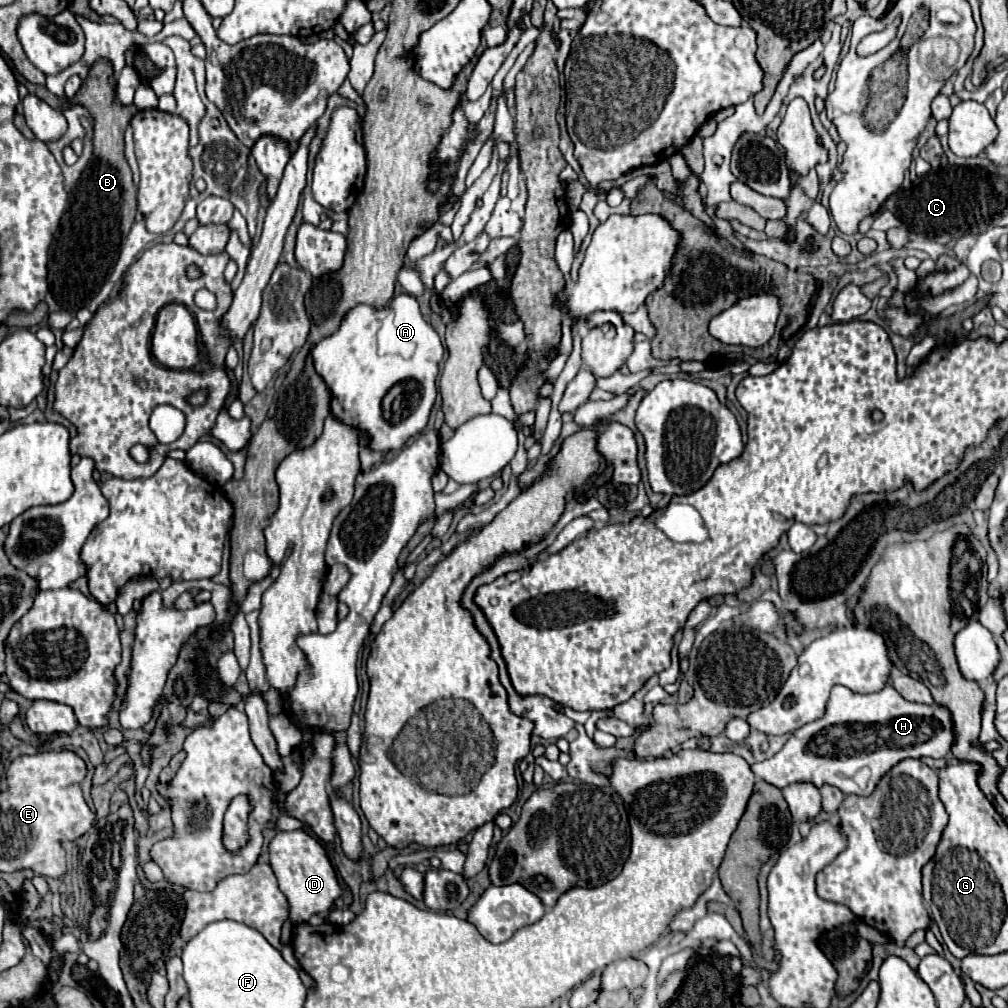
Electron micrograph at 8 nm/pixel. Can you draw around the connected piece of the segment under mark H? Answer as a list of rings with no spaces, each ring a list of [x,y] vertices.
[[[833,686],[825,714],[791,734],[773,758],[751,764],[751,770],[777,788],[793,782],[815,782],[817,788],[831,784],[843,794],[869,796],[897,762],[923,756],[945,758],[953,744],[951,712],[937,702],[907,702],[893,686],[873,694],[855,694],[845,686]]]

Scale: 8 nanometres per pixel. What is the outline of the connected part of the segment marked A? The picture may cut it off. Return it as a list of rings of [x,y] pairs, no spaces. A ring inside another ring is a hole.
[[[395,296],[383,310],[355,306],[341,328],[315,344],[311,354],[333,394],[331,412],[345,424],[365,430],[371,438],[371,450],[401,450],[411,436],[427,426],[445,348],[439,334],[423,320],[413,296]]]

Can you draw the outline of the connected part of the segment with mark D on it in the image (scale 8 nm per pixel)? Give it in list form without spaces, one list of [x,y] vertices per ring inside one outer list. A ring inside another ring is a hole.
[[[305,830],[277,832],[275,838],[269,842],[269,856],[279,888],[289,900],[289,918],[293,924],[307,922],[313,914],[329,912],[333,902],[341,896],[341,886],[337,882],[337,874],[327,858],[325,848]]]

